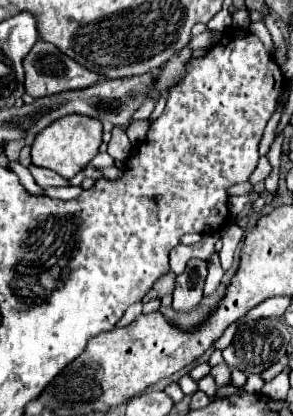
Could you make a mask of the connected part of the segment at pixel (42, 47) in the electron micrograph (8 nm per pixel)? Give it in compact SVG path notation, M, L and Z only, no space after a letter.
M38 41L34 49L28 53L24 59L24 69L26 69L26 93L34 99L46 97L46 95L56 95L62 91L78 91L80 87L90 87L90 83L96 83L100 79L98 73L88 71L86 67L78 65L74 59L58 51L52 43Z

